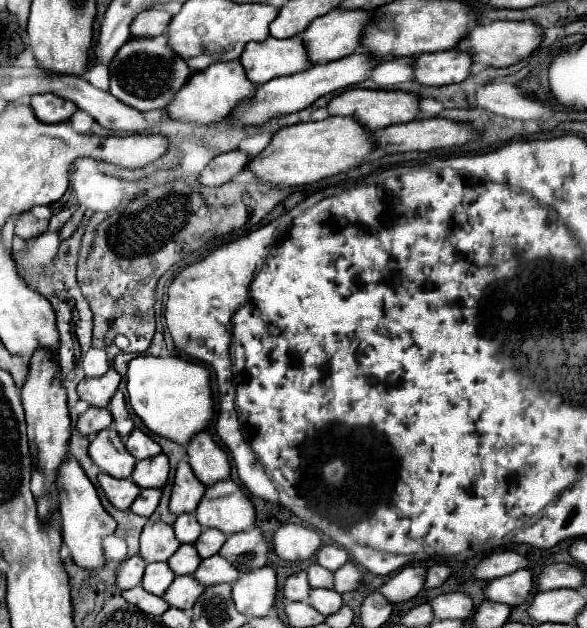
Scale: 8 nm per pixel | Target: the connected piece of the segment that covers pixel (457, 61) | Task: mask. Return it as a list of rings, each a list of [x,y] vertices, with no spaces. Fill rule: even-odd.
[[[459,48],[421,54],[415,58],[415,80],[425,86],[443,86],[463,82],[471,74],[473,58]]]

